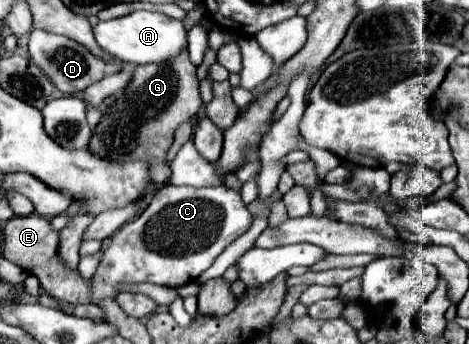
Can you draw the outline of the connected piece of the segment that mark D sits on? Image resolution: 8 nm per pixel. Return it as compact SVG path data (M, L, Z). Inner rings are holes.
M34 29L30 39L28 39L28 49L30 49L30 57L32 61L44 69L44 73L50 77L50 81L68 95L78 95L82 93L86 87L90 87L92 83L100 81L104 75L112 75L122 71L122 67L118 63L104 63L98 57L94 57L92 53L88 53L88 49L84 49L84 45L80 45L78 41L72 41L70 37L64 35L54 35L48 33L44 29Z

